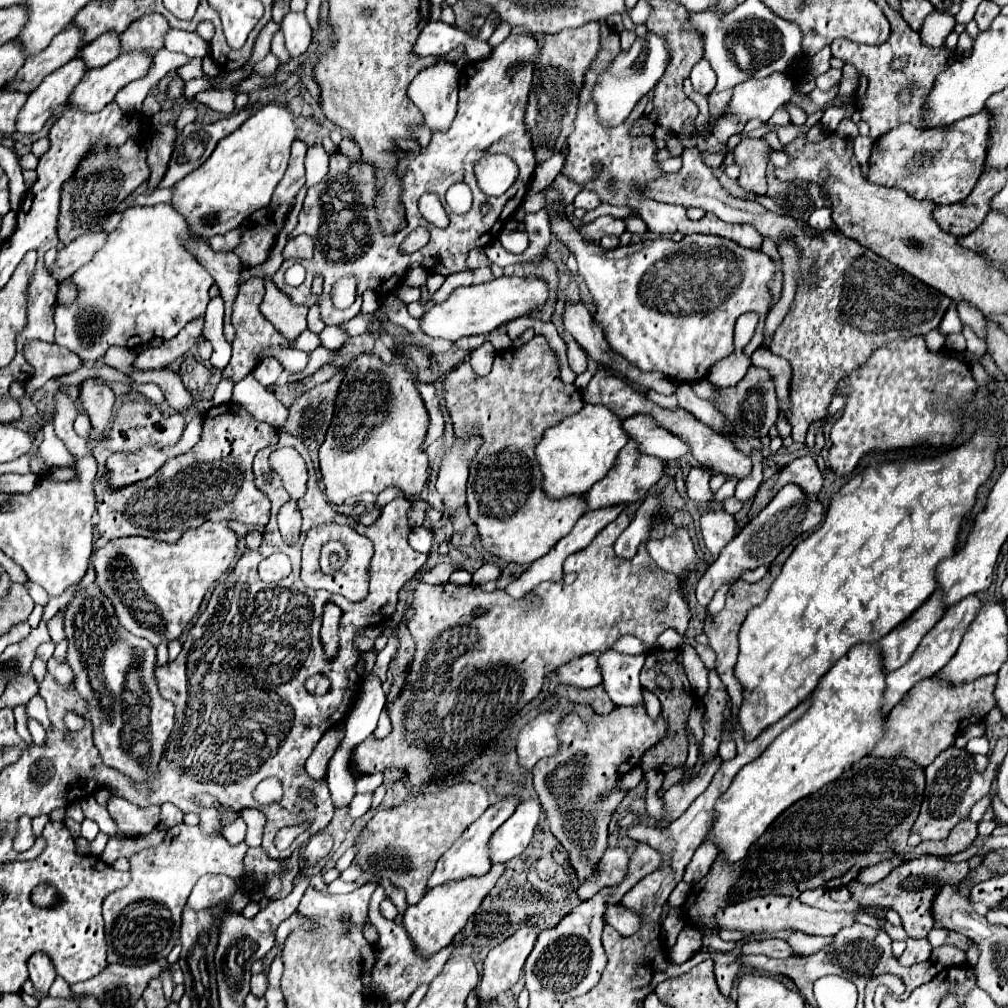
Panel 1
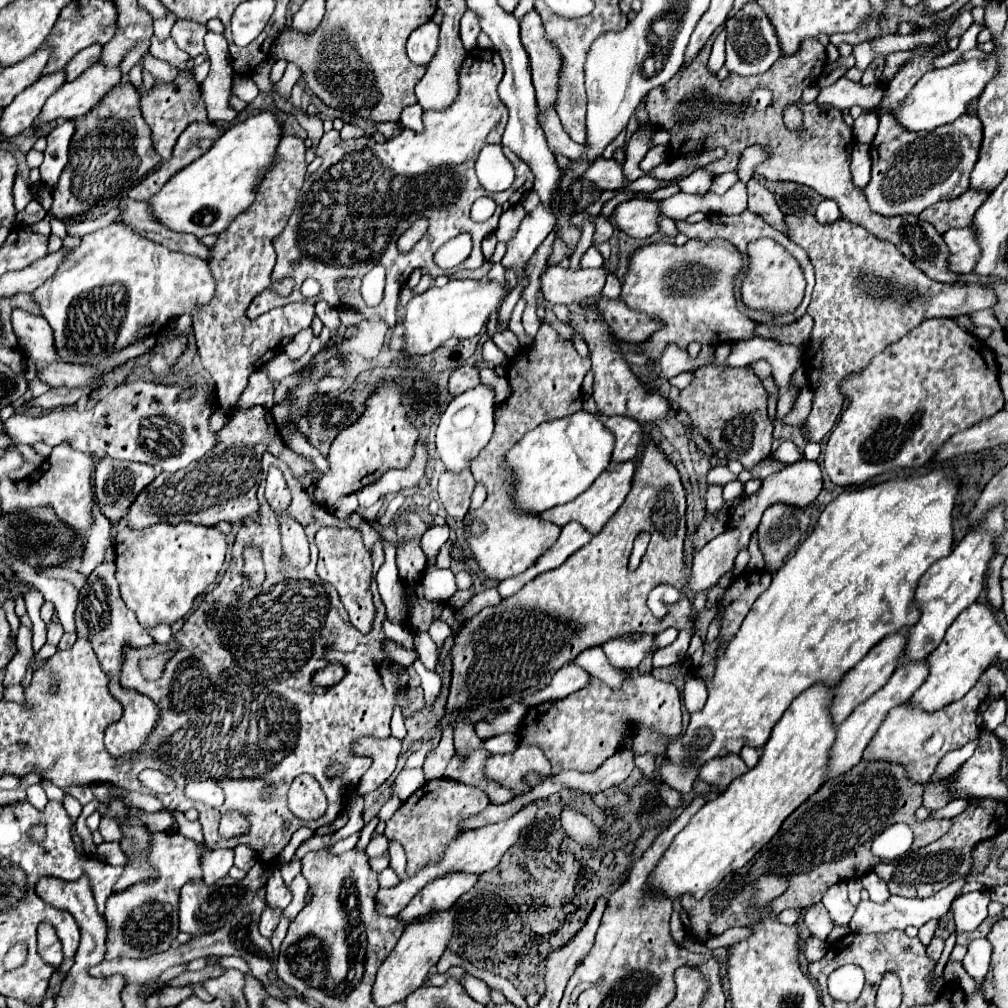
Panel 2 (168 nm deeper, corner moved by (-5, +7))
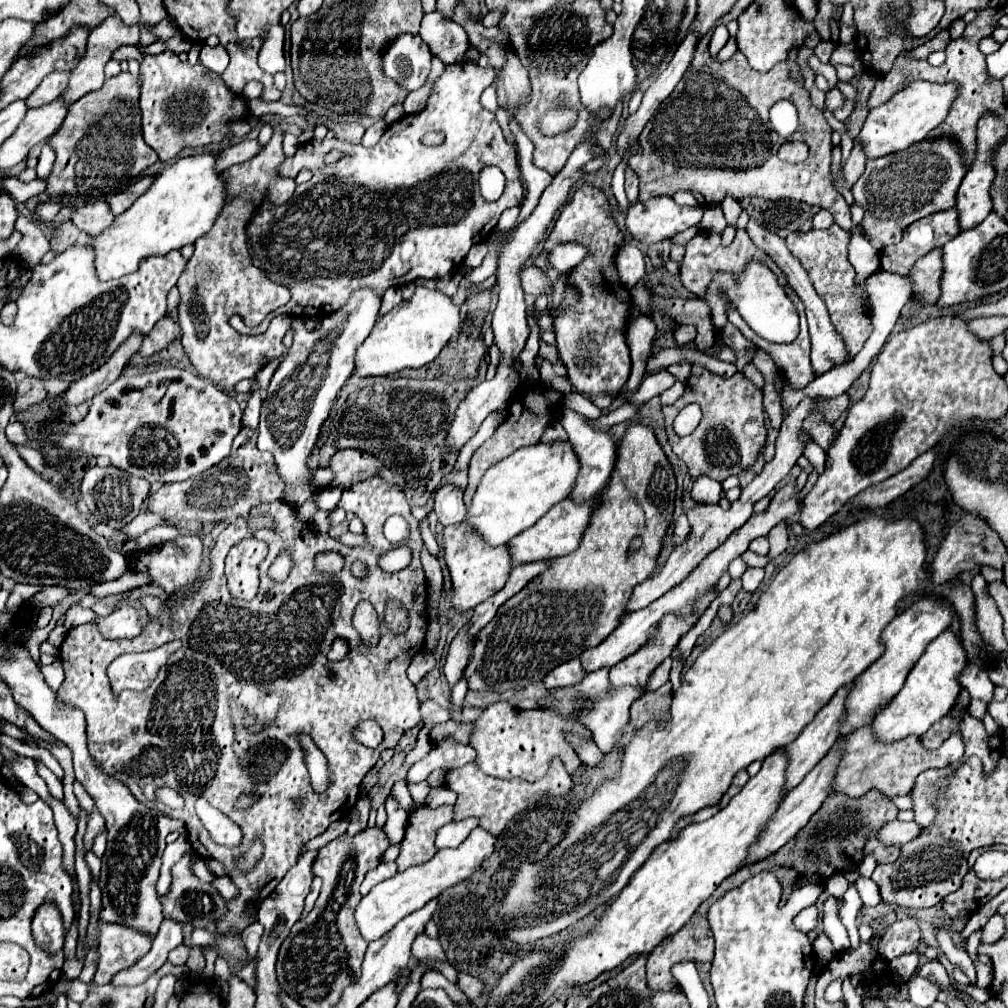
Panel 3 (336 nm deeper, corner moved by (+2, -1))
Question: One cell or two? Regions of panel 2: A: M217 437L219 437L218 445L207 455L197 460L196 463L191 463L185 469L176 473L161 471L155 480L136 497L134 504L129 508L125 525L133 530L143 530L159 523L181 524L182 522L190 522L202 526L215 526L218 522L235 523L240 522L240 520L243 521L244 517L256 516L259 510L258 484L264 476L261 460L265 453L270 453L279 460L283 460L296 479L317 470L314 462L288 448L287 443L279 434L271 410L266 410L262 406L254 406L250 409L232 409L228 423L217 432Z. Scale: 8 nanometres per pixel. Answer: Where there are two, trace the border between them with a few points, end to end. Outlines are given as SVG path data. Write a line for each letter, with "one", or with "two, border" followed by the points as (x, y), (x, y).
A: one

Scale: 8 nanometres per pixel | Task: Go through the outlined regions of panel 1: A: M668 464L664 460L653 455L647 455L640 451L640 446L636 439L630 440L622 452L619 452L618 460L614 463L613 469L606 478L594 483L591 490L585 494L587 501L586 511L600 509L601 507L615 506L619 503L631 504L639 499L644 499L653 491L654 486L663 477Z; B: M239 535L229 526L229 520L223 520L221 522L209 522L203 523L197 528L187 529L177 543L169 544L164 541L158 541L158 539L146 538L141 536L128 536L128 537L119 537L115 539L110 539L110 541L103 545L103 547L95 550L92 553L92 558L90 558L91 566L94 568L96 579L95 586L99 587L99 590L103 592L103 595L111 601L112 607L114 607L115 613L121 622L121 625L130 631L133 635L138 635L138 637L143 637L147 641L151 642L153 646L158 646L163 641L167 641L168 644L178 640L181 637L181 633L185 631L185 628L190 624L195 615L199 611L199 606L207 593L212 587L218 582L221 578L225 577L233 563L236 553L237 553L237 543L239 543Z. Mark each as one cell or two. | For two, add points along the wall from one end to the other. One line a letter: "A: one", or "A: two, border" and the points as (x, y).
A: one
B: one

